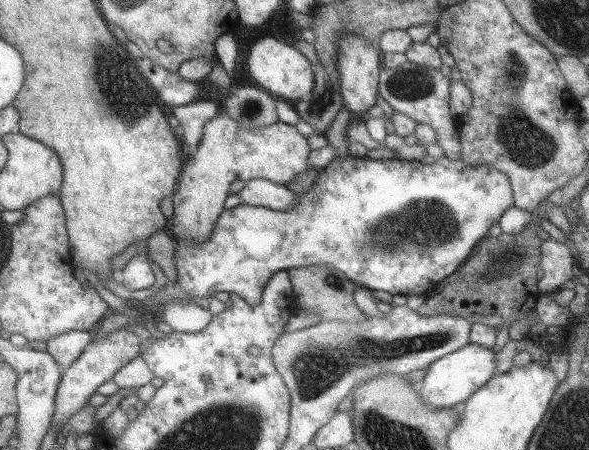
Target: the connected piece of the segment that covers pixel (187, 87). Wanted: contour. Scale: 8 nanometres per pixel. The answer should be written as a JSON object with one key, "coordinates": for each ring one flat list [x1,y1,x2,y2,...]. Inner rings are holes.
{"coordinates":[[127,39,125,45,128,53,131,53,135,66,141,73,145,73,147,83,151,85,155,95,159,95,159,102,169,112,172,107,192,103,199,99,204,86,200,81,187,81,181,79,179,72,169,71,155,65,149,57,145,57,131,39]]}

